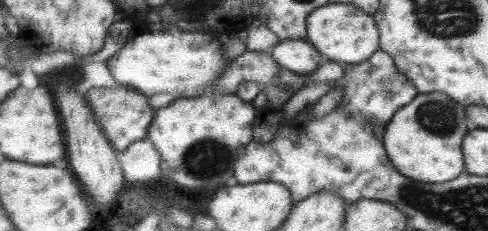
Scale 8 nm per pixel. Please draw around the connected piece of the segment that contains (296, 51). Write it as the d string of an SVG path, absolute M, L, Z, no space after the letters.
M285 40L277 42L269 56L285 70L295 74L315 72L321 64L321 54L307 40Z

